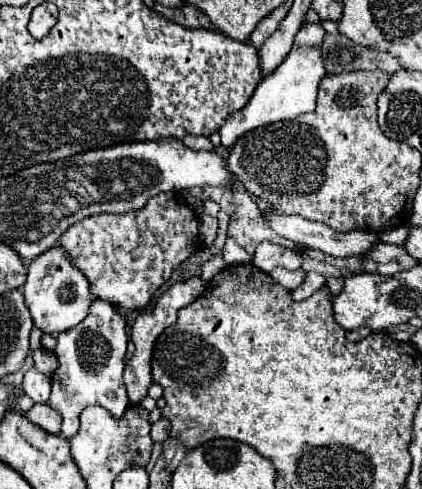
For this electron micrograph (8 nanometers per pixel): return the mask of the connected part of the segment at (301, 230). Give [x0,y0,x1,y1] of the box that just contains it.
[263,216,379,256]

